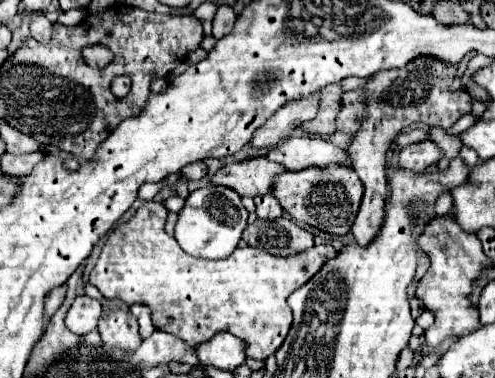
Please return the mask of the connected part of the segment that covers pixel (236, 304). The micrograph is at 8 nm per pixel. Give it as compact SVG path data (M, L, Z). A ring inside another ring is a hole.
M147 202L125 224L115 228L115 232L107 238L93 272L89 274L89 282L97 286L105 298L121 298L127 306L149 306L153 326L181 338L191 350L197 350L199 344L211 340L219 332L229 332L245 342L247 358L265 360L267 356L275 354L281 348L293 320L287 304L289 294L307 284L321 270L325 260L337 256L337 250L331 244L319 244L305 252L281 258L259 248L243 246L223 260L193 258L185 254L177 240L163 230L163 208L165 206L159 202Z

